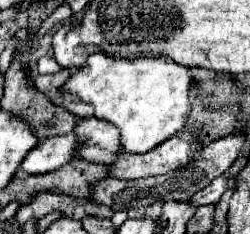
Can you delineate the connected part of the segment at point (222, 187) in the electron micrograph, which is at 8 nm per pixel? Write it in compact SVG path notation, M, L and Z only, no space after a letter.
M229 172L217 176L209 186L205 186L203 190L199 190L197 194L193 194L193 204L197 206L203 206L203 204L217 204L219 198L223 196L223 192L227 190L227 178L229 178Z

